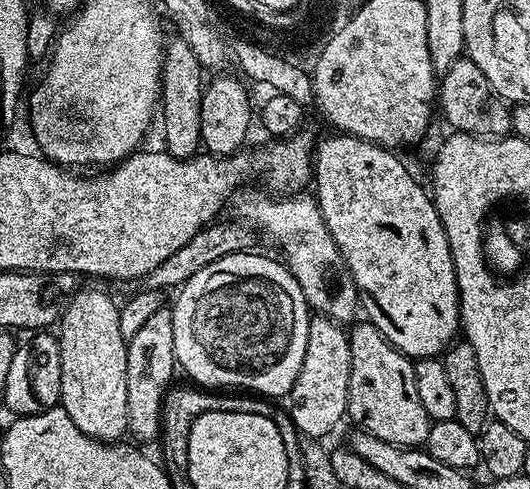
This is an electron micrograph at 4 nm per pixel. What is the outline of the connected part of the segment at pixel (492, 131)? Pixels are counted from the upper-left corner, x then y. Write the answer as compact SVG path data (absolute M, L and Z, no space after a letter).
M466 55L460 57L459 60L453 63L453 67L449 67L446 72L441 75L441 82L437 87L437 99L441 108L441 113L443 109L444 119L452 125L450 128L456 133L468 133L474 137L489 137L492 139L498 139L500 137L508 136L508 134L512 132L511 109L509 108L508 102L504 101L503 98L500 97L499 92L497 92L497 90L495 90L495 88L489 83L489 79L485 79L485 71L481 71L481 67L477 67L477 63L473 63L471 58Z

